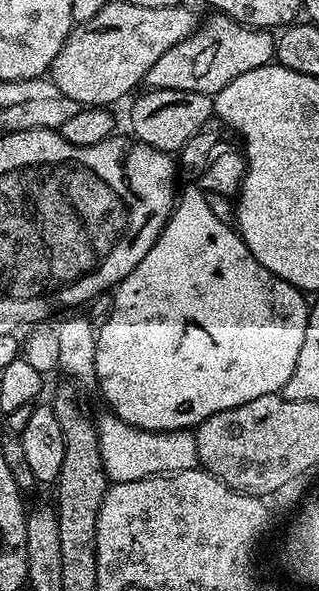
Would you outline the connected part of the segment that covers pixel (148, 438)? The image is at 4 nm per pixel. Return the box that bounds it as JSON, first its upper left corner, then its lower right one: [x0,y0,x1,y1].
[95,412,199,483]

